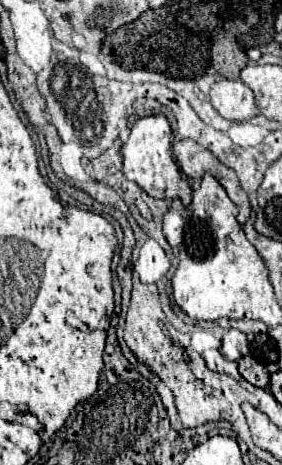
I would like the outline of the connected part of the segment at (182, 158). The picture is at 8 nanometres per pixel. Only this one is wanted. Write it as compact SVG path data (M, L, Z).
M191 139L175 141L173 153L175 153L175 159L187 177L201 179L205 173L211 173L227 189L229 199L237 205L237 209L239 209L237 221L243 225L249 219L251 205L249 205L247 193L241 189L239 179L233 169L223 165L209 149L205 149L203 145L199 145L197 141L191 141Z

